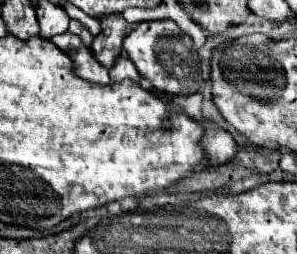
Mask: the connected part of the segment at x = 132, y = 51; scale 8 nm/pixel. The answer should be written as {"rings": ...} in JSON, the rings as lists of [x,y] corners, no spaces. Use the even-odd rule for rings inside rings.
{"rings":[[[146,21],[138,23],[128,37],[124,39],[124,51],[136,65],[138,73],[148,79],[156,91],[166,95],[192,95],[202,91],[202,71],[200,57],[192,45],[192,39],[186,37],[174,21]],[[152,41],[156,41],[156,53],[152,51]]]}

